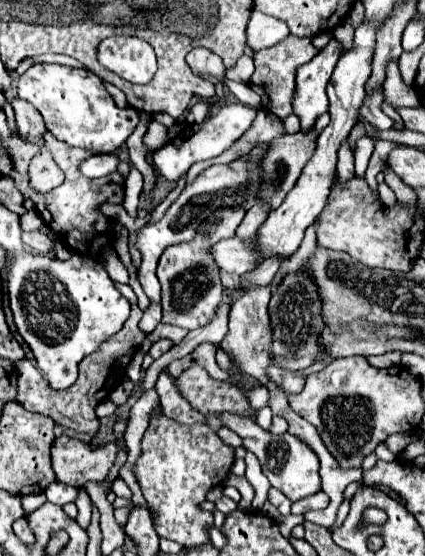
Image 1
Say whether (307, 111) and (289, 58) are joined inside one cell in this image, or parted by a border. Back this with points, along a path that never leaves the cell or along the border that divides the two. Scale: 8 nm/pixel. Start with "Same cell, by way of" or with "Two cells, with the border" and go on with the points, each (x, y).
Two cells, with the border (292, 113), (292, 103), (294, 100), (296, 90), (297, 70), (302, 65), (308, 63), (308, 61), (311, 61), (318, 54), (319, 50)

